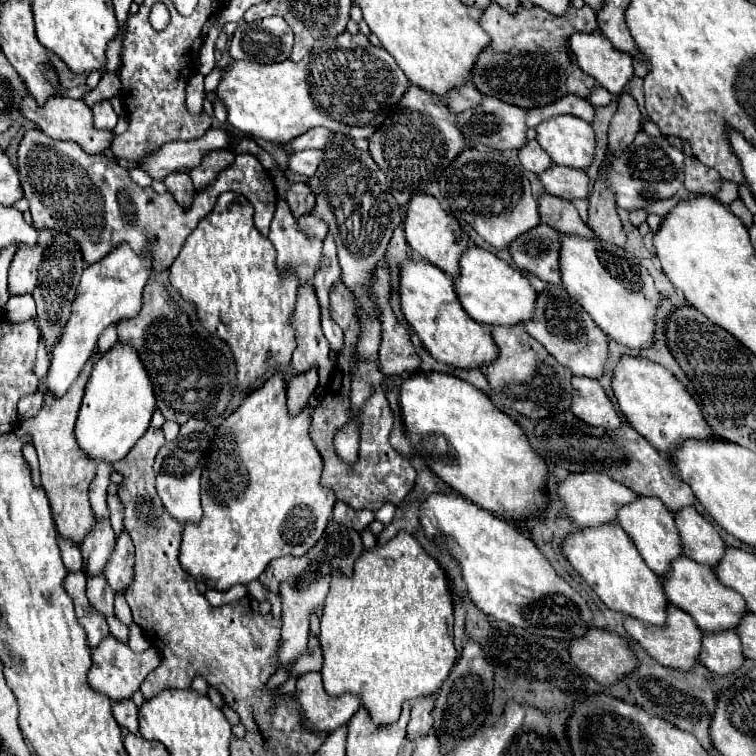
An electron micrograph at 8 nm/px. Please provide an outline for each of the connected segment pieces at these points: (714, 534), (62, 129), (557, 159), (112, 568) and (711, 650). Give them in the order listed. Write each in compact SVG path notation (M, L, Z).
M685 508L675 512L675 522L681 532L683 552L699 564L715 568L725 556L727 544L719 536L719 532L707 522L695 508Z
M29 96L23 100L23 106L21 106L21 114L35 122L47 136L51 138L57 138L57 140L71 140L71 142L77 142L87 154L103 154L115 134L111 130L95 130L93 126L93 116L91 116L91 108L83 102L83 100L73 100L73 98L61 98L61 96L51 96L49 102L45 102L45 106L37 106L35 100Z
M557 116L537 126L537 140L557 166L589 170L595 158L595 132L577 116Z
M123 528L121 534L115 538L115 548L105 566L105 578L115 592L125 592L125 588L131 584L133 562L135 562L133 556L135 556L133 542L127 530Z
M735 632L705 634L701 662L703 666L707 666L711 672L719 676L727 676L739 670L745 662L739 636Z

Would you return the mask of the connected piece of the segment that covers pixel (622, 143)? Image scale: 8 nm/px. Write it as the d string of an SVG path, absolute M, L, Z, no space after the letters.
M631 94L619 96L617 112L611 118L609 124L609 152L619 156L635 138L635 134L641 130L641 112Z

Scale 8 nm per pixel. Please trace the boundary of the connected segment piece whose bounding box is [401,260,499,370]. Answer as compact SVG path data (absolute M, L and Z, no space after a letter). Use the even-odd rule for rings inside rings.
M407 260L401 268L401 308L407 322L413 326L423 346L431 352L431 356L443 364L471 370L483 368L497 360L499 350L491 336L491 328L475 322L469 314L465 314L455 288L453 278L443 270L431 266L429 262Z

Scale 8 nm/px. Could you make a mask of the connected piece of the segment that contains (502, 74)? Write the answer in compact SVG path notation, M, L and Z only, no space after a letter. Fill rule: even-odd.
M491 4L483 12L479 24L491 36L491 46L479 56L473 70L471 84L475 84L485 96L503 98L521 108L541 108L557 102L567 94L575 94L573 84L577 84L577 96L587 98L595 88L595 80L587 76L577 64L573 68L573 58L569 52L569 38L573 32L599 32L597 16L589 6L581 10L567 10L563 16L555 16L543 8L521 8L517 14L509 14L503 8Z

